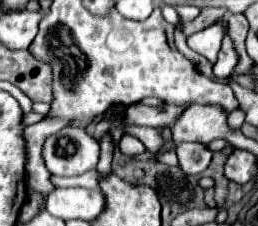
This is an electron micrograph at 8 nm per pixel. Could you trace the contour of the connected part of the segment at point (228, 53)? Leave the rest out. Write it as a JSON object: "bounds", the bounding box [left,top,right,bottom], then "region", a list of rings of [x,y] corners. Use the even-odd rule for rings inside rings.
{"bounds":[213,18,239,78],"region":[[[224,18],[217,21],[218,24],[225,26],[225,37],[222,42],[221,49],[218,53],[217,61],[213,66],[213,75],[216,78],[227,78],[231,75],[231,71],[237,67],[239,63],[239,53],[233,46],[228,35],[228,22]]]}

